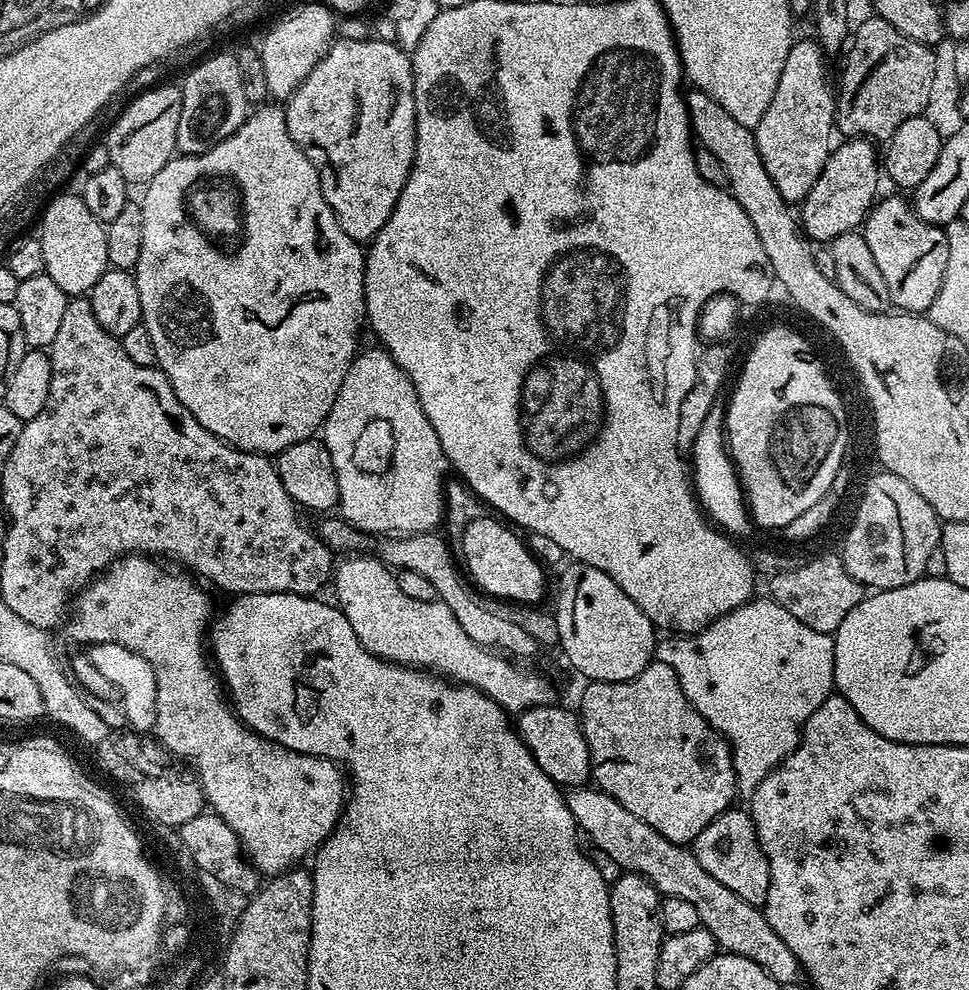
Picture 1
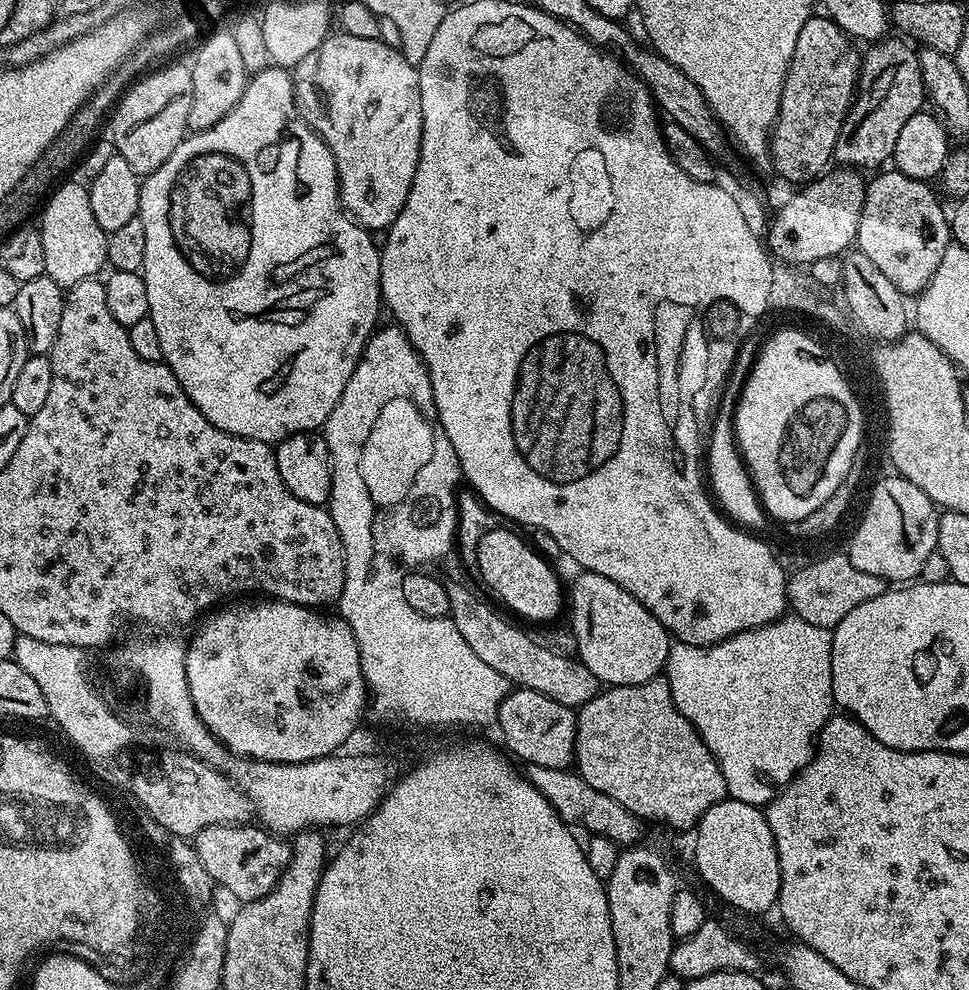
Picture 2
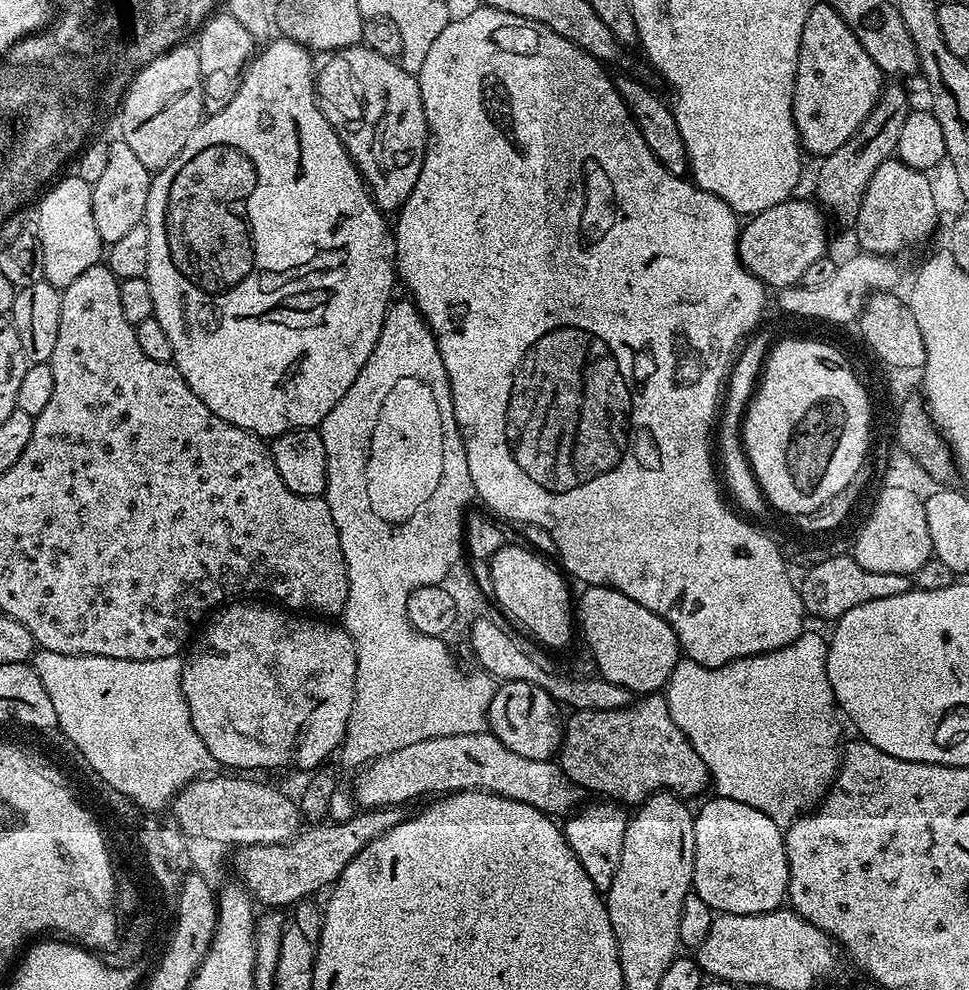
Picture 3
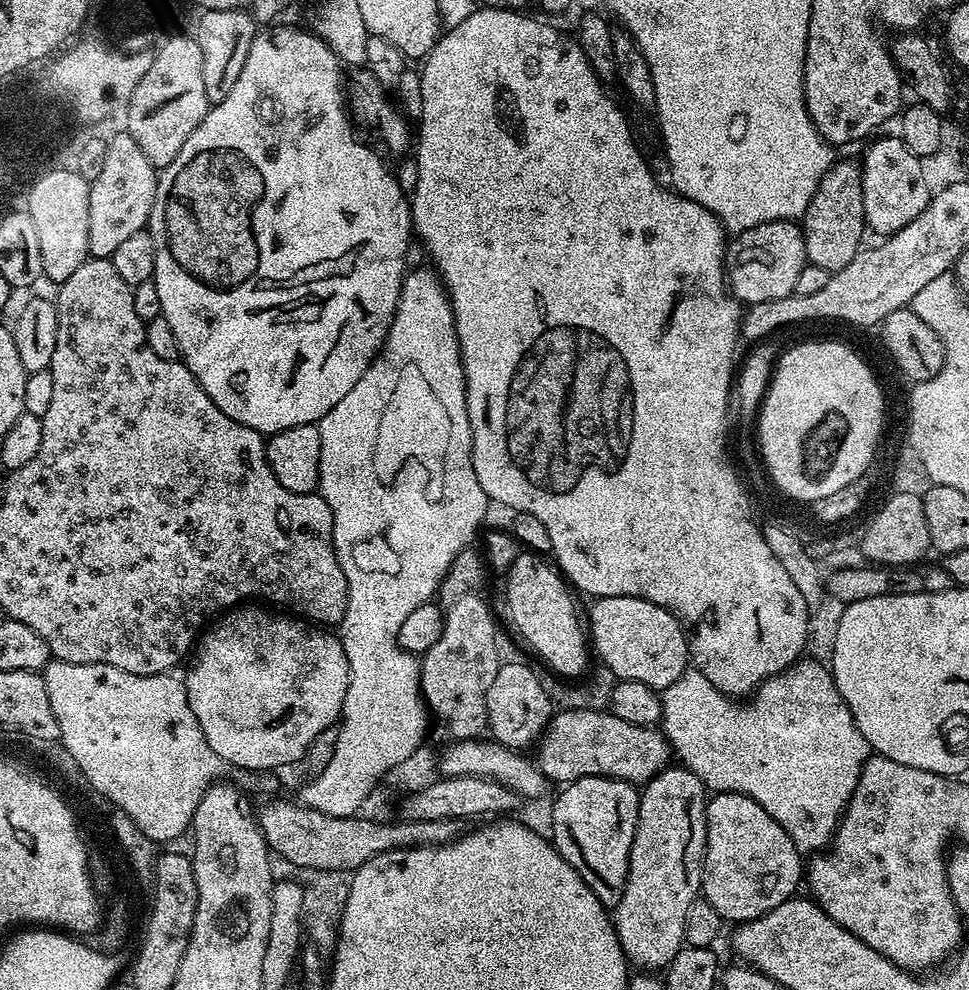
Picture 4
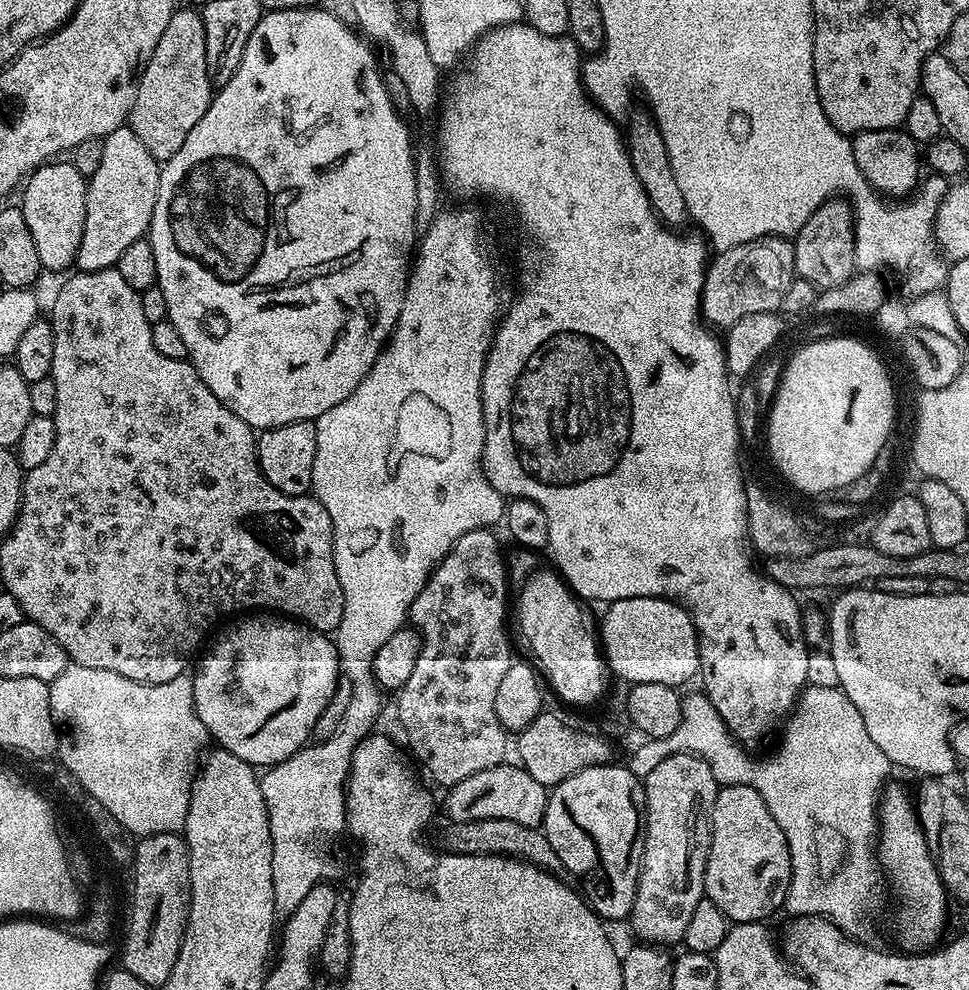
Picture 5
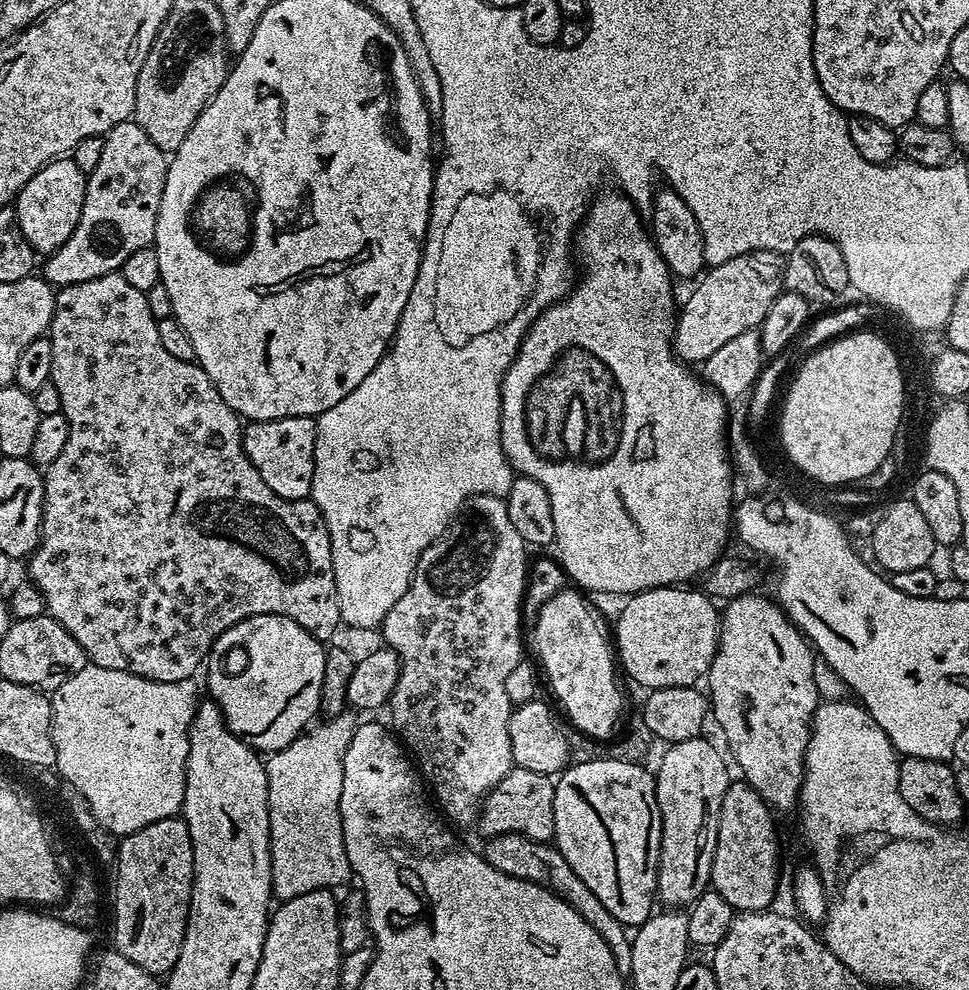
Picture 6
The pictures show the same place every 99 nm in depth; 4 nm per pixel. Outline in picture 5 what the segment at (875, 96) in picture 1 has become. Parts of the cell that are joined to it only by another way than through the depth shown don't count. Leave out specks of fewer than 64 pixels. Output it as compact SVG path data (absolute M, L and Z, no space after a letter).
M844 198L825 200L818 206L818 210L814 210L814 214L810 214L810 218L806 218L806 226L802 226L802 230L796 233L792 249L794 250L794 266L797 277L810 282L818 290L837 288L847 280L851 280L857 271L856 221L852 218L851 203Z

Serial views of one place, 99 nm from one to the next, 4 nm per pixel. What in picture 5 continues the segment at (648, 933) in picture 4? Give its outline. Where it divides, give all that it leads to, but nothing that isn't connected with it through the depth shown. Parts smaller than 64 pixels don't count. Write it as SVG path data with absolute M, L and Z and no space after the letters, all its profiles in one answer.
M674 752L662 758L662 762L658 762L643 781L646 801L644 853L640 859L638 894L632 907L630 925L637 941L653 946L679 945L698 902L705 899L704 875L712 841L712 804L716 800L718 785L708 763L689 752Z

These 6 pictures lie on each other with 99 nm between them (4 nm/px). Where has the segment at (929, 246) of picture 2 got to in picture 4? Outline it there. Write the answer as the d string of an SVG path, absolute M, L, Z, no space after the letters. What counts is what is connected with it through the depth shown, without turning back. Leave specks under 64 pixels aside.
M892 134L875 140L867 145L868 153L862 159L864 223L871 231L873 228L877 232L877 237L887 238L914 222L914 218L918 218L918 214L926 210L934 192L922 172L921 157L914 155L899 135Z

